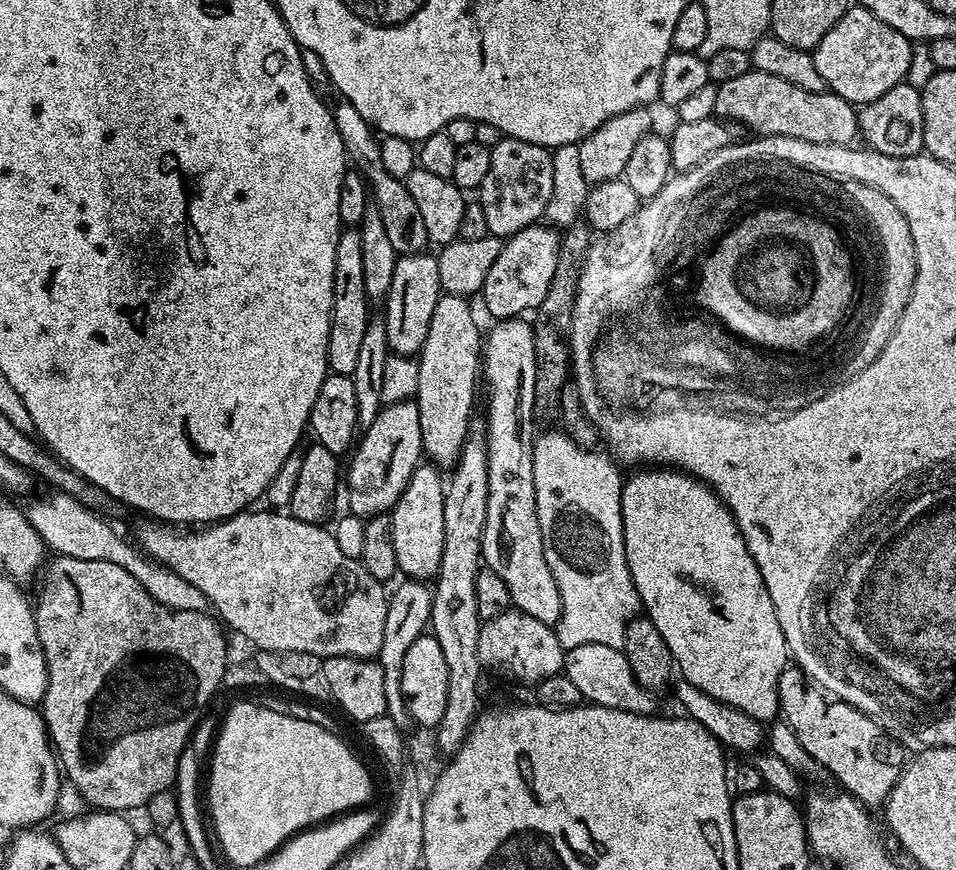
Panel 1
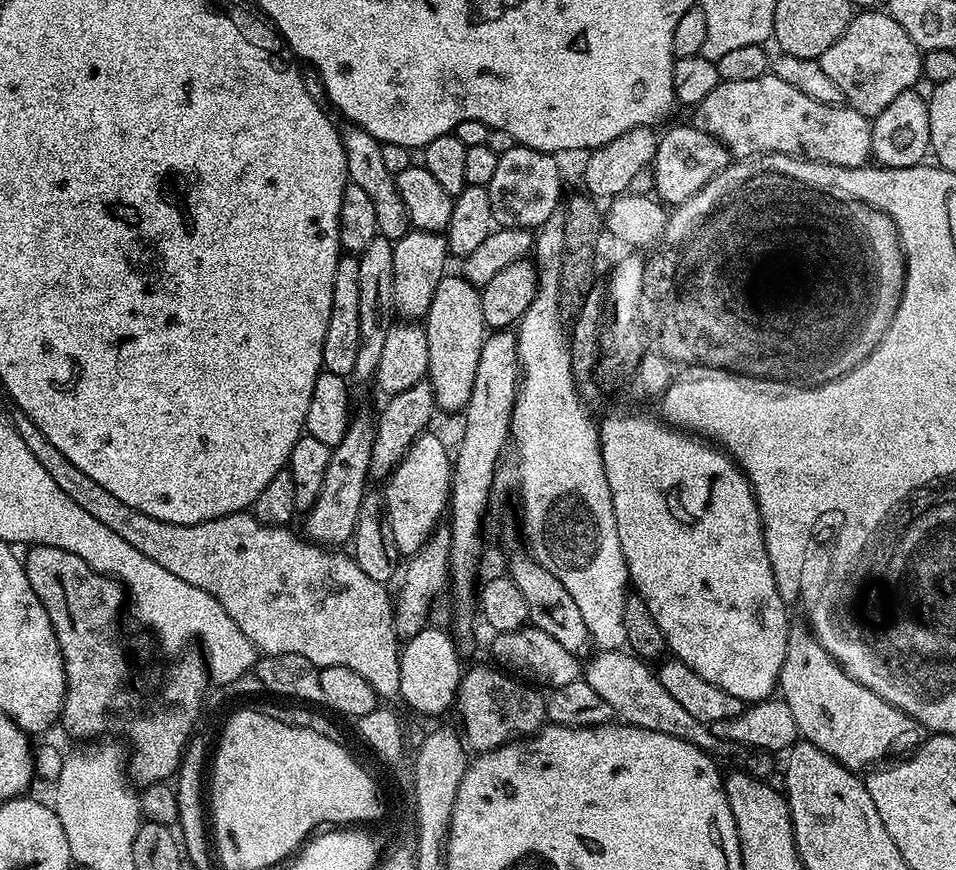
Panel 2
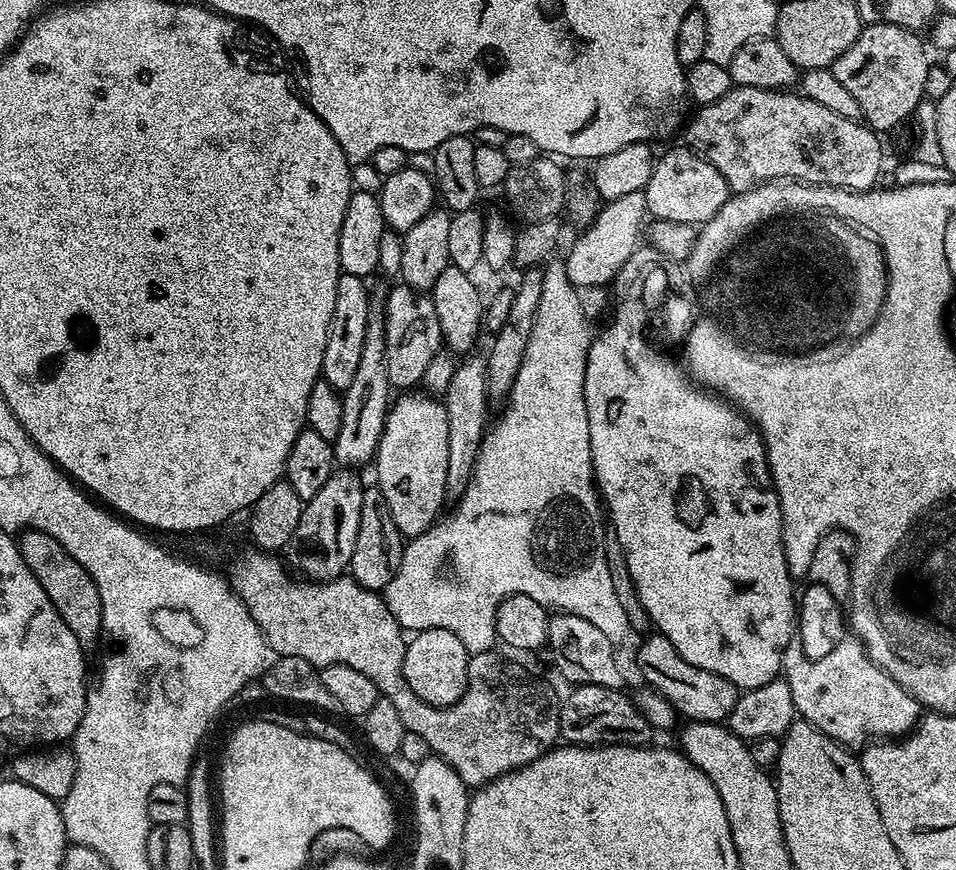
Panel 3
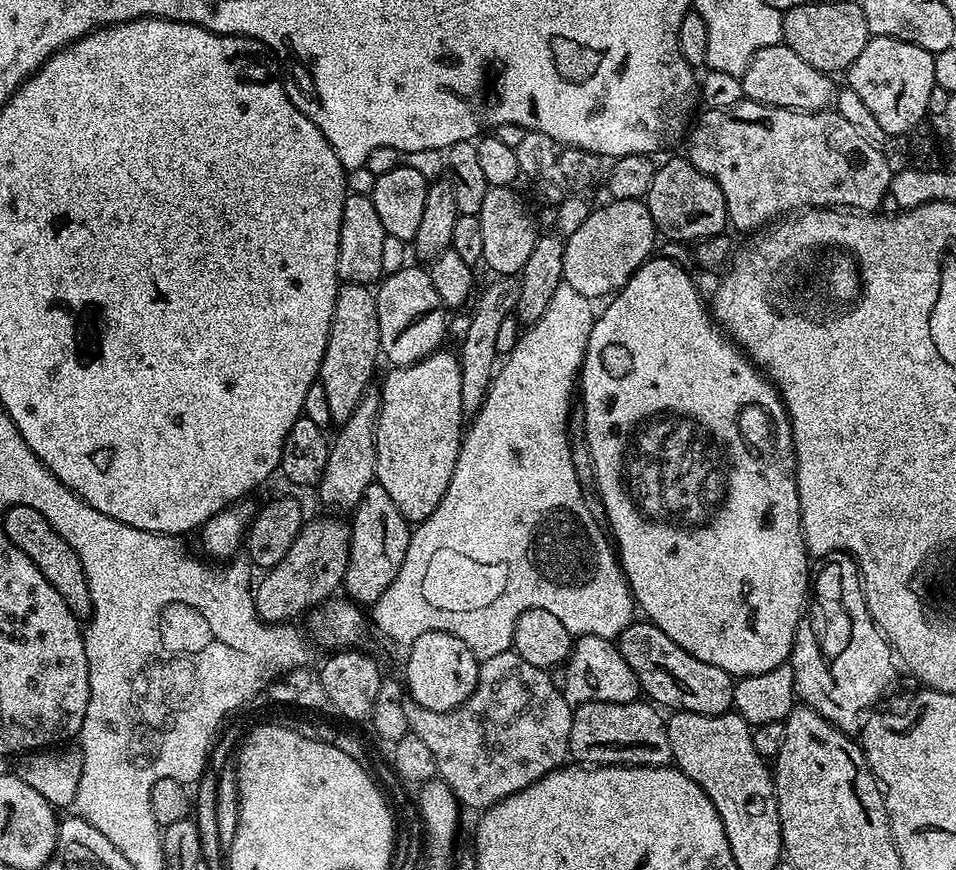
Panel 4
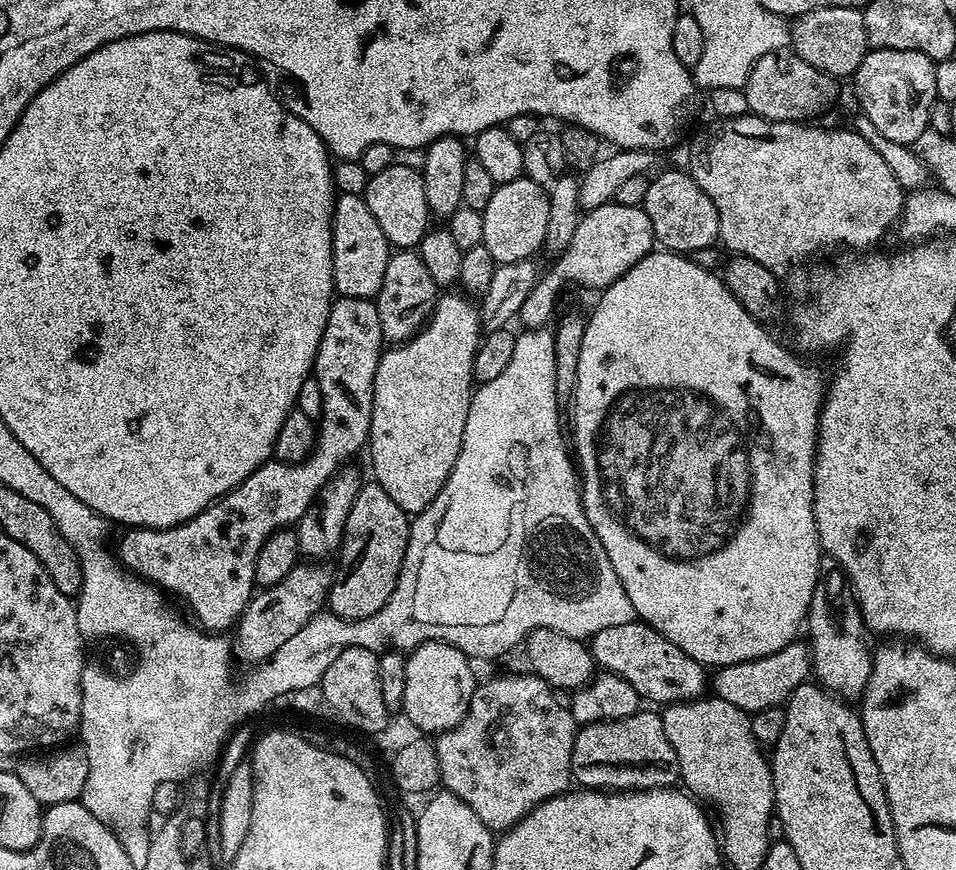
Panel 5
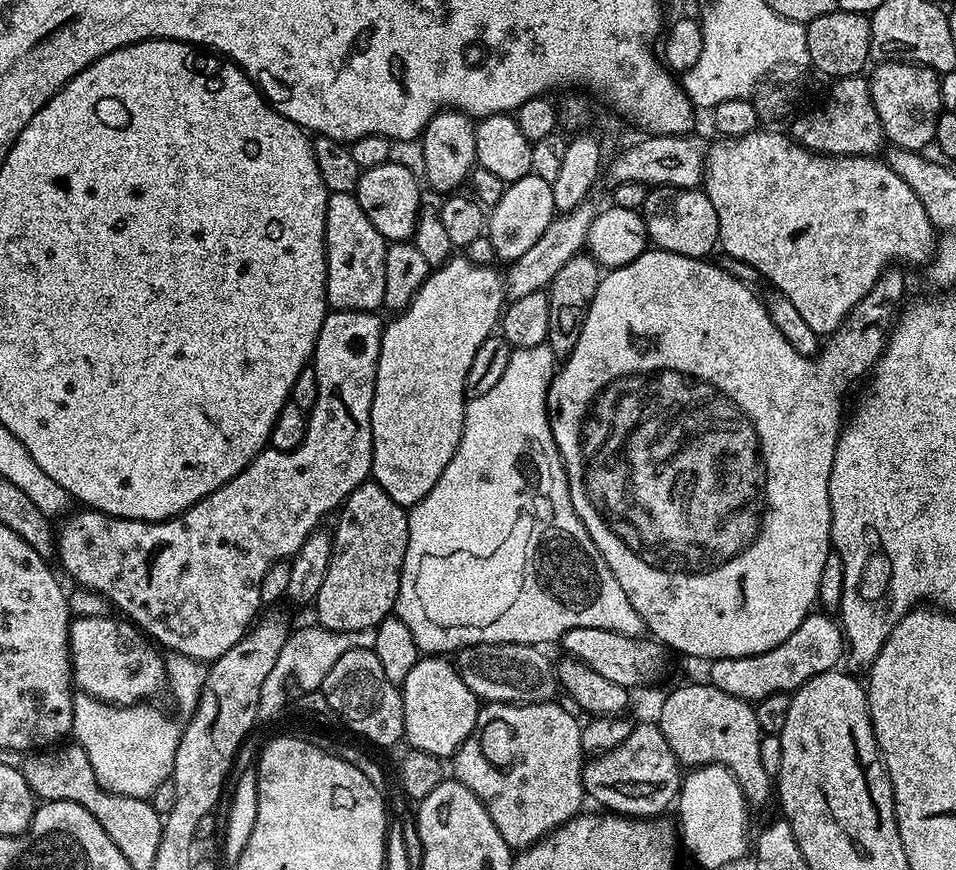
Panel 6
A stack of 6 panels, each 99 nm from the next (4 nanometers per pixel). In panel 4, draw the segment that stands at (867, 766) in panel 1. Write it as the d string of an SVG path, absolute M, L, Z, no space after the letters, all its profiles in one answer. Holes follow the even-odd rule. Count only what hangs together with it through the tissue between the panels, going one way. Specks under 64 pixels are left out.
M860 606L855 611L857 620L852 648L848 648L848 652L844 652L844 656L840 656L840 660L836 660L832 668L824 668L824 664L820 664L820 652L816 652L816 639L812 637L812 631L808 629L804 619L801 619L796 627L790 657L795 695L807 707L813 708L818 714L822 714L822 718L826 718L834 727L846 733L859 729L865 713L875 709L889 695L888 687L892 684L892 660L894 661L892 645L876 627L867 609Z

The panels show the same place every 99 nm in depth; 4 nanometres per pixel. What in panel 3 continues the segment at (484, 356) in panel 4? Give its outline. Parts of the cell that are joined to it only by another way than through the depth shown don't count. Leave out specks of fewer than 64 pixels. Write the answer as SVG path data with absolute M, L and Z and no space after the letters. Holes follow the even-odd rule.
M470 354L457 363L450 386L443 395L442 403L446 410L449 427L449 461L446 470L445 499L450 502L460 500L465 493L472 474L475 472L477 454L480 453L481 442L488 428L488 367L483 356Z

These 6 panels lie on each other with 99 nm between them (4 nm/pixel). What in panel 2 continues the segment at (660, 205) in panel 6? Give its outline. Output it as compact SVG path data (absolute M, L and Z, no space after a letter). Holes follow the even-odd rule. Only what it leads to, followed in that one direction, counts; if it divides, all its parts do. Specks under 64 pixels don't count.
M694 126L687 127L672 128L660 136L656 157L650 165L655 195L668 206L686 202L691 196L698 194L698 190L706 186L706 182L710 182L718 173L724 171L730 163L730 153L720 141Z

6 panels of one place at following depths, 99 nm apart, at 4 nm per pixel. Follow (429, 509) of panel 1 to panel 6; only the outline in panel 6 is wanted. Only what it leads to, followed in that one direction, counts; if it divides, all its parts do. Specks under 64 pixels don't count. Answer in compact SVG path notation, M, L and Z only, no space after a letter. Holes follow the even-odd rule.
M456 254L445 264L433 267L416 297L401 312L395 313L389 324L387 321L383 325L374 402L370 410L371 479L405 510L422 502L422 498L434 490L434 482L442 478L442 470L450 466L450 458L454 458L454 450L458 450L458 442L464 433L466 374L470 374L470 362L474 362L478 346L497 331L505 307L505 277L488 264L475 264Z

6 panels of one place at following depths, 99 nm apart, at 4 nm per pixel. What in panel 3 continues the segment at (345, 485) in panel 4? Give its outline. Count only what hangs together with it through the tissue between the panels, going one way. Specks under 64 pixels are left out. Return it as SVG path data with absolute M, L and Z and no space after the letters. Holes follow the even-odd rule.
M373 287L370 292L370 315L366 317L366 339L362 345L362 358L358 361L358 371L350 381L350 386L342 394L342 427L334 442L336 462L340 466L364 464L376 455L376 448L384 433L384 423L388 417L390 397L394 389L386 374L386 302L385 289Z

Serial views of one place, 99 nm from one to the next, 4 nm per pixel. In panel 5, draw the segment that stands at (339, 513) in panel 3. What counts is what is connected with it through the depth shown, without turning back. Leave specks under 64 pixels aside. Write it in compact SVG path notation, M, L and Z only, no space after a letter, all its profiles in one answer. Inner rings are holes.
M300 562L282 582L269 588L260 588L249 600L235 625L236 640L231 641L232 654L237 661L247 666L255 666L269 660L283 646L289 638L294 638L298 630L314 614L318 614L327 605L328 591L332 585L334 575L331 567L327 568L324 562Z

